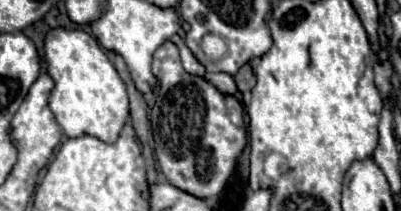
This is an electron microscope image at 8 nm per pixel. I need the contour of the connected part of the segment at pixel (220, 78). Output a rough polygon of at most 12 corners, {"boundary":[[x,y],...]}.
{"boundary":[[205,73],[221,93],[237,95],[233,75]]}

